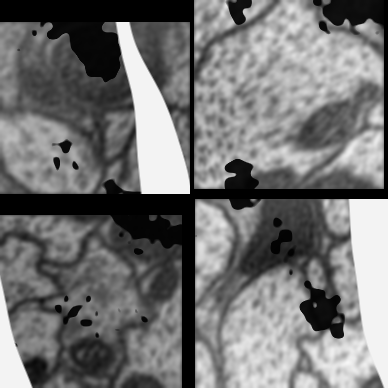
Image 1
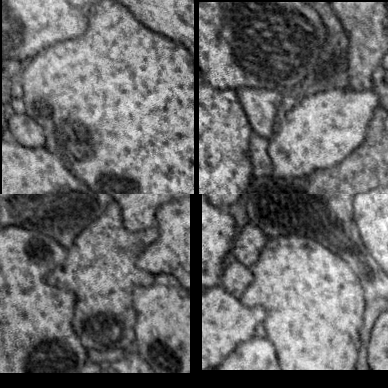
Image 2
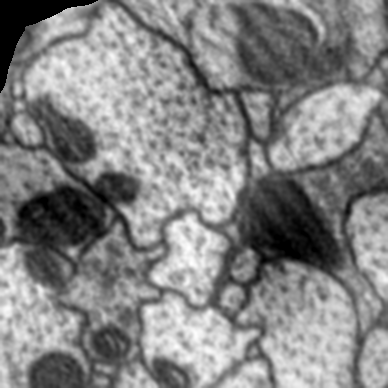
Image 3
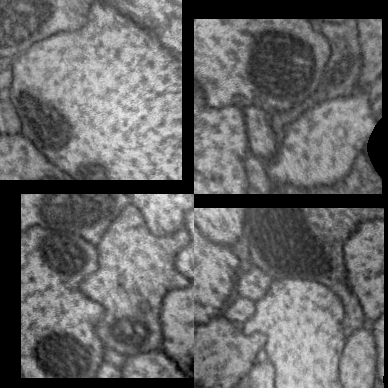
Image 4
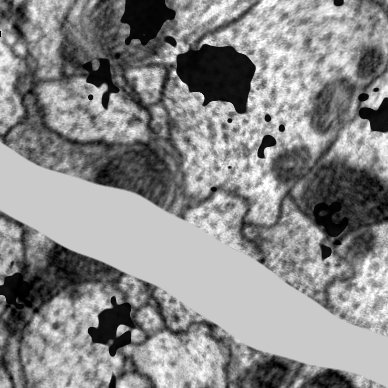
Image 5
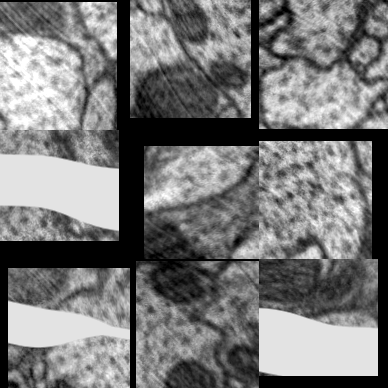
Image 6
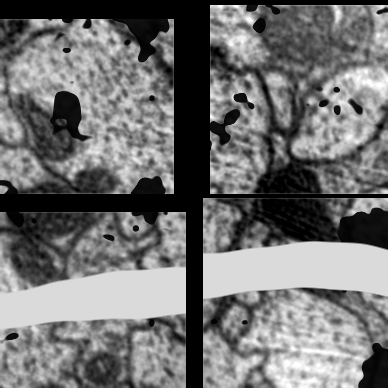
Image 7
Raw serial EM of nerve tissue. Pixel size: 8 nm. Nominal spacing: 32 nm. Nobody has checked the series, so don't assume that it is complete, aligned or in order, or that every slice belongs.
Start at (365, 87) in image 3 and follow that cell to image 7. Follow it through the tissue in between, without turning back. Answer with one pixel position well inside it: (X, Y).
(345, 114)

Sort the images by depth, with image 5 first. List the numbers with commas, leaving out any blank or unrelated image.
5, 2, 1, 3, 7, 6, 4

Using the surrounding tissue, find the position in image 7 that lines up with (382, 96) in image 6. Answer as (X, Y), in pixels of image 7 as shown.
(259, 369)

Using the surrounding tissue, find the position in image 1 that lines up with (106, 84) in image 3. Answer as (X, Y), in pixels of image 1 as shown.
(292, 77)

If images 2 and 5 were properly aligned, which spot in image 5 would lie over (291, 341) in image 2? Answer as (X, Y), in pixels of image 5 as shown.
(95, 382)

